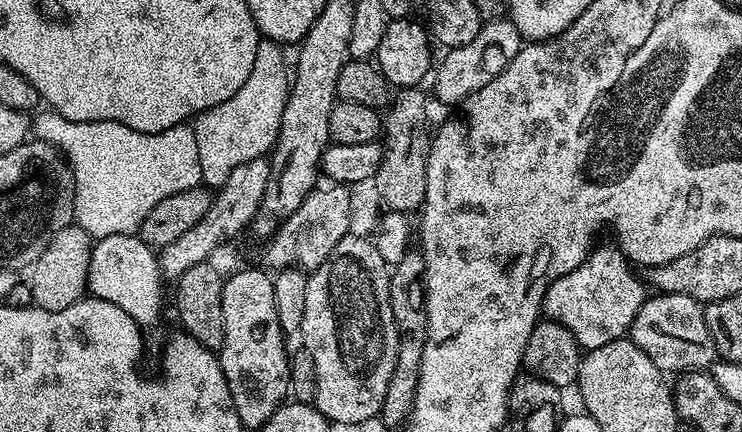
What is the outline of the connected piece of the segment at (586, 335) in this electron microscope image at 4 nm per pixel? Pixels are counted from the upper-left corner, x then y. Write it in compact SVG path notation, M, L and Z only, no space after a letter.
M604 244L601 248L600 245L593 247L578 267L570 270L570 274L558 278L544 295L543 315L549 320L566 326L566 330L574 334L574 338L584 350L605 346L607 343L627 337L634 318L646 299L646 291L644 292L646 284L641 277L641 281L636 277L637 269L626 259L619 247L609 244Z

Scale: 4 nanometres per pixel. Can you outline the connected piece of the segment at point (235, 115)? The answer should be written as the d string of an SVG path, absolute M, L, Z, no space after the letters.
M267 38L261 39L258 58L250 69L250 78L242 82L238 94L226 98L218 106L200 113L191 125L198 142L198 162L202 166L202 181L209 189L223 186L226 178L242 162L259 156L267 157L276 147L278 130L282 126L282 110L288 101L290 64L284 61L281 45Z

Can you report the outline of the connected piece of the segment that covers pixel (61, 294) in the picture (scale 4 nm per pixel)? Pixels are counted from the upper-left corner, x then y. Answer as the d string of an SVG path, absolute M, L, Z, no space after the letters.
M74 222L67 224L65 228L58 230L58 234L54 234L54 238L50 238L50 246L42 250L30 272L32 303L35 307L57 312L85 299L93 243L93 237L88 236L86 230L82 230Z

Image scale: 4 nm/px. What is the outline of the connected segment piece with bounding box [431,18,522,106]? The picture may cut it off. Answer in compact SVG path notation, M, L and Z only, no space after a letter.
M507 18L485 20L481 23L474 42L466 42L466 46L449 48L443 53L444 61L437 63L434 68L434 79L431 81L436 96L444 104L459 106L464 99L486 86L486 82L494 82L510 62L514 62L514 54L522 47L522 37L512 21Z

